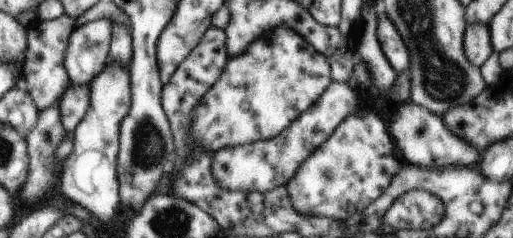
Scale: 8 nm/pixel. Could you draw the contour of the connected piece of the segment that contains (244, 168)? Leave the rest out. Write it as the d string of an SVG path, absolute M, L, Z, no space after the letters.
M332 80L330 86L322 92L322 96L304 110L294 122L290 122L285 130L278 136L267 140L260 140L254 144L244 146L228 146L213 154L213 176L221 184L224 190L241 191L250 193L253 191L270 191L280 186L287 186L294 178L302 162L317 150L336 126L347 118L359 107L361 94L349 82Z

